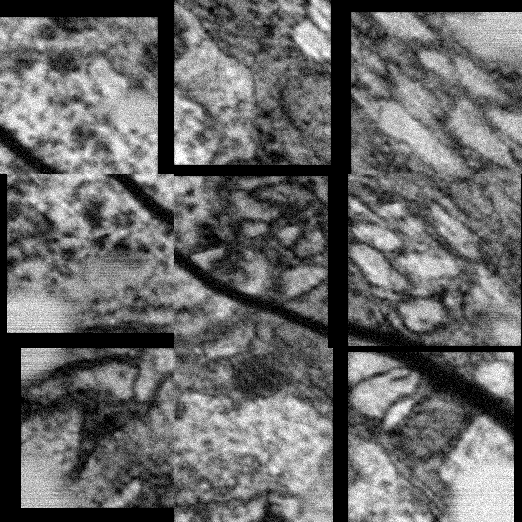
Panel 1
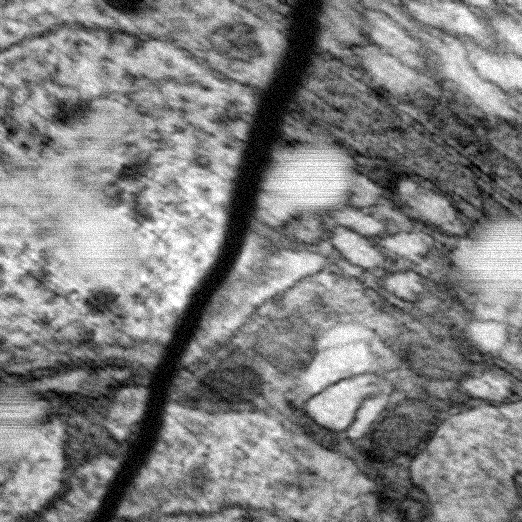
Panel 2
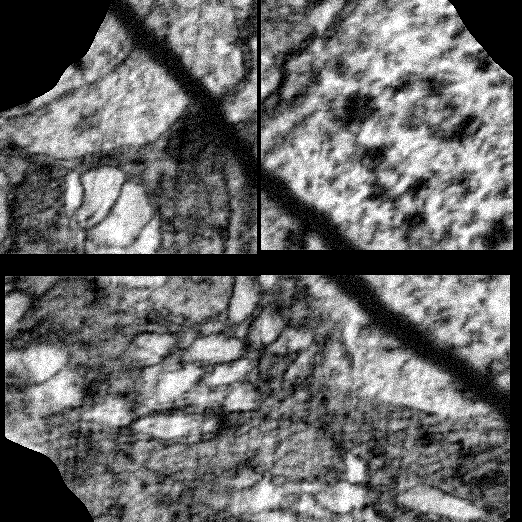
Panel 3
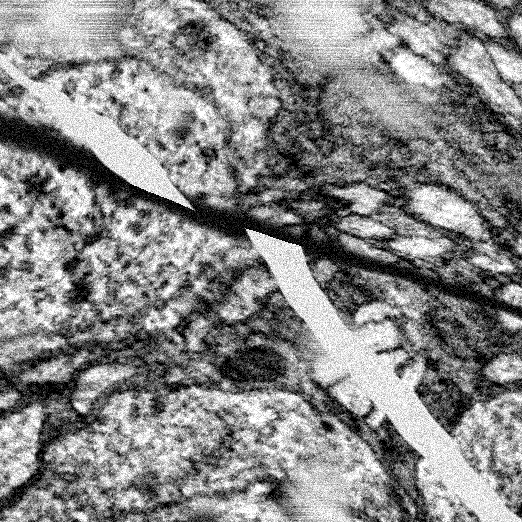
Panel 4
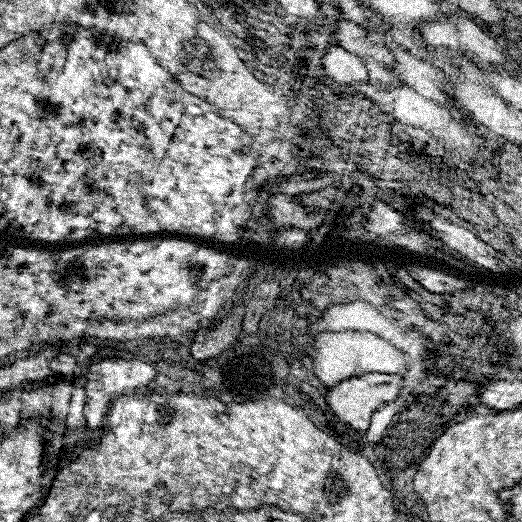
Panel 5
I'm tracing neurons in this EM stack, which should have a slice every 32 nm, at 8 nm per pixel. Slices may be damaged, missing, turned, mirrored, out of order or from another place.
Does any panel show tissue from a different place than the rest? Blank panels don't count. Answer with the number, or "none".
none

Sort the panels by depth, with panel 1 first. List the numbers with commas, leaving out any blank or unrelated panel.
1, 5, 3, 2, 4

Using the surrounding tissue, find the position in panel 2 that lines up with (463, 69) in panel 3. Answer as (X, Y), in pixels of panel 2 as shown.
(10, 276)

